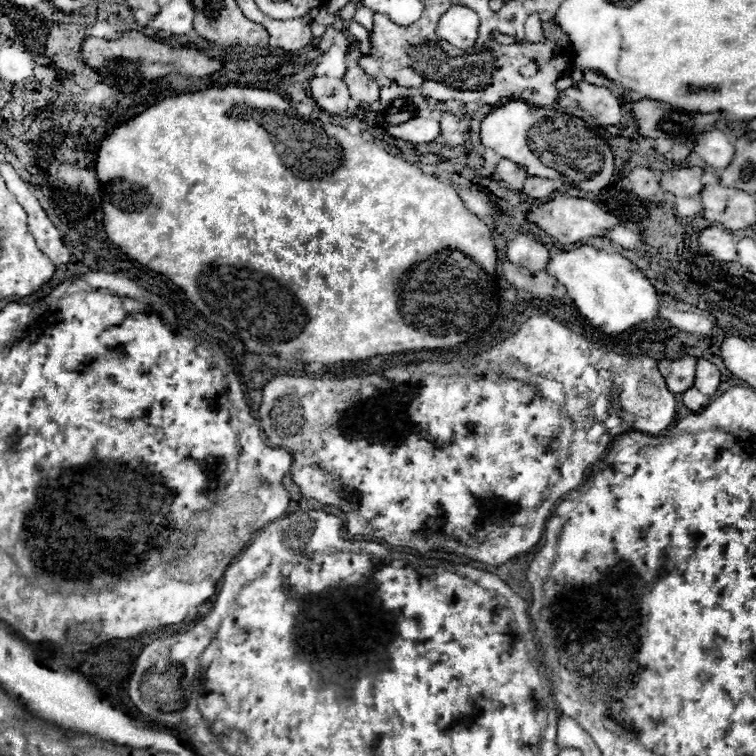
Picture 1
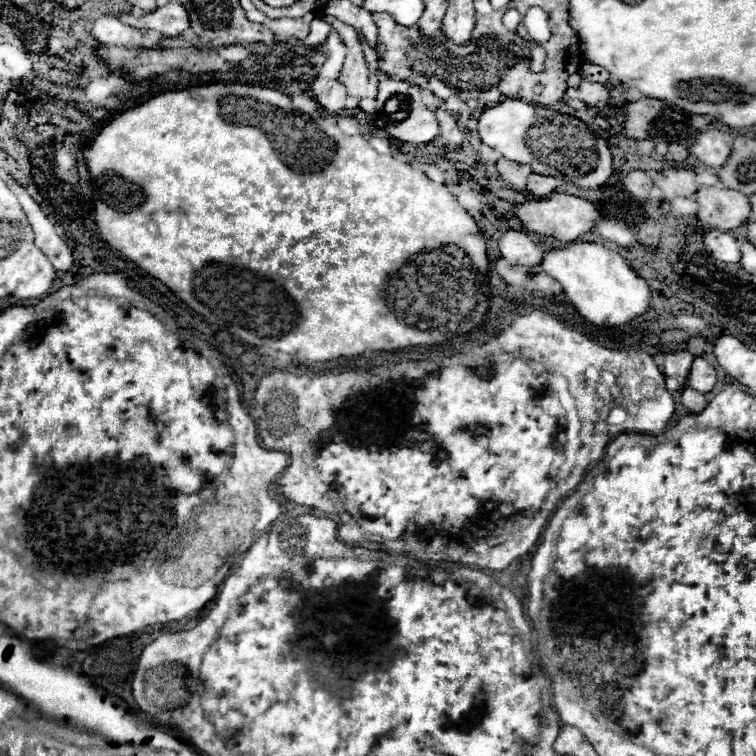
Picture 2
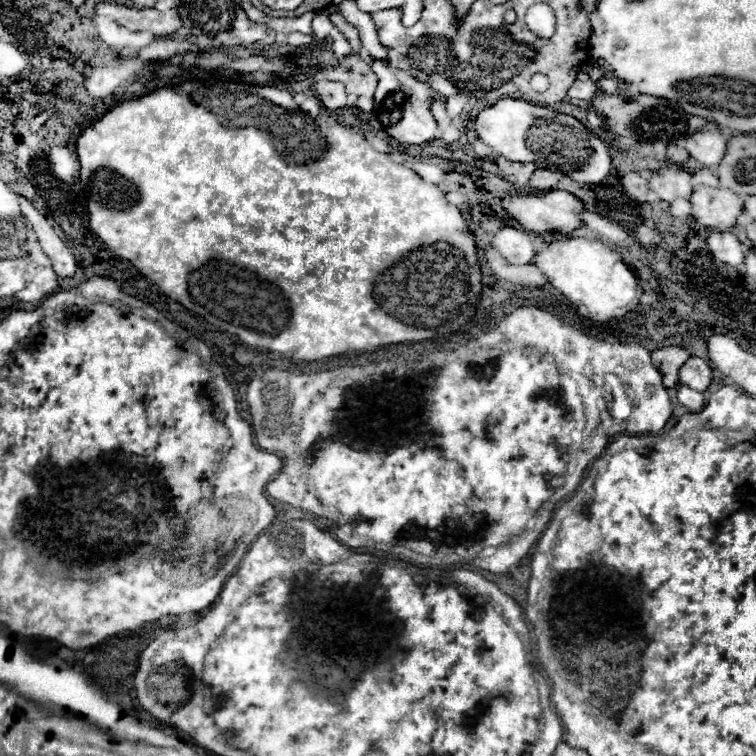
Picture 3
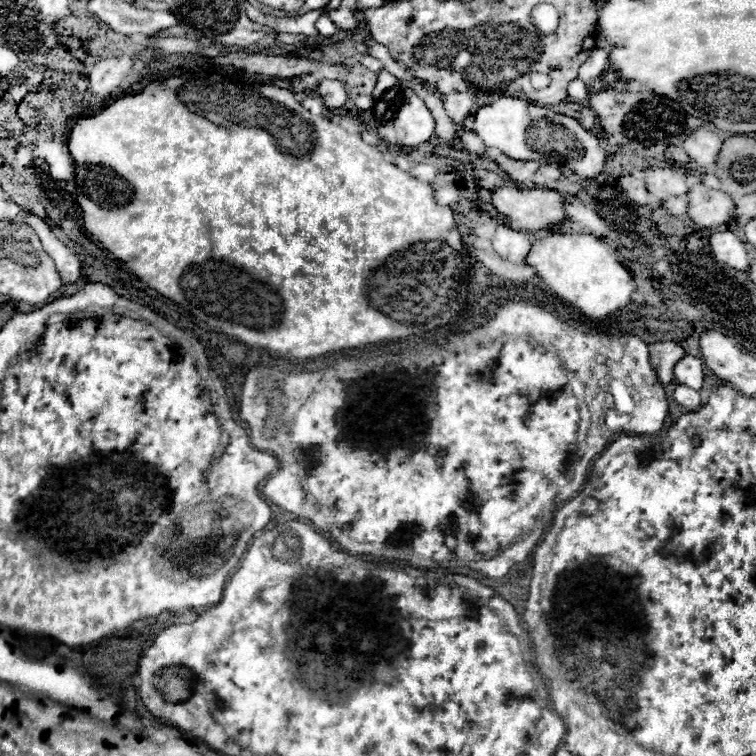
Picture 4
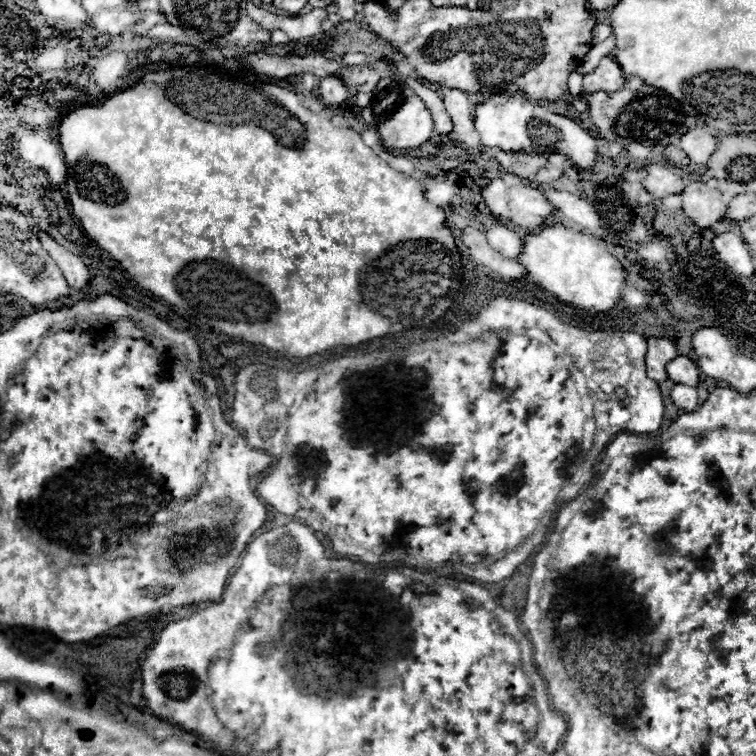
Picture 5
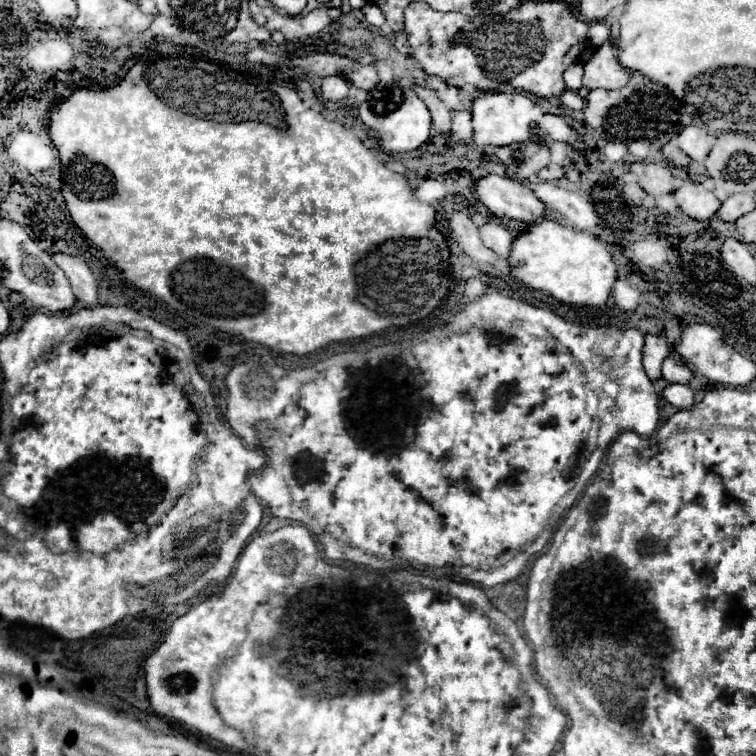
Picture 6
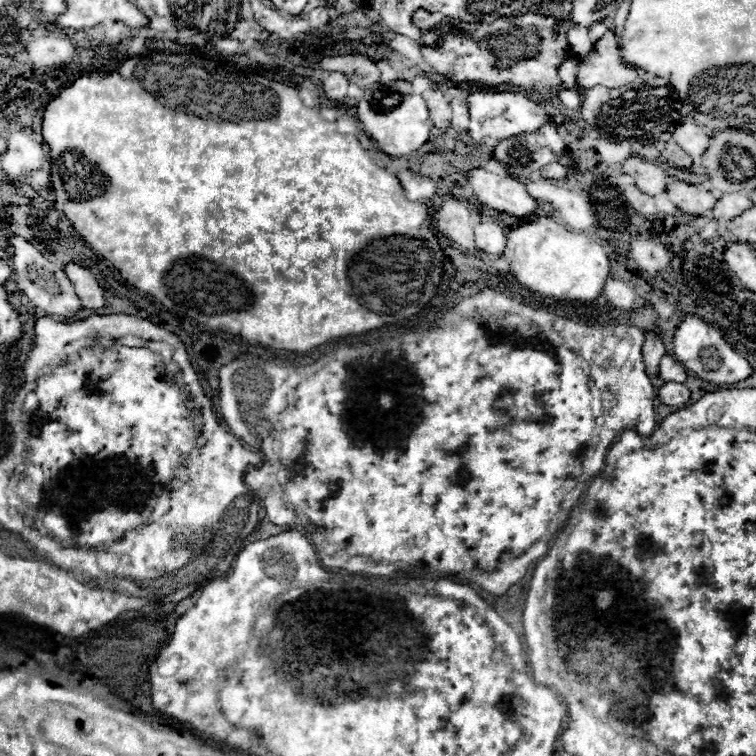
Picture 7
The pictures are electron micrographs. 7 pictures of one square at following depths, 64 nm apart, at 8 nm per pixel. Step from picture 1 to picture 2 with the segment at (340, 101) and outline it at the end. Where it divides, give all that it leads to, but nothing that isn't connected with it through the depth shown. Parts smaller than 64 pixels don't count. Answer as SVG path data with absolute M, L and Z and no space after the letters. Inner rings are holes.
M316 78L312 82L312 92L314 98L320 106L324 106L330 112L340 112L346 108L346 88L338 80L326 80L326 78Z

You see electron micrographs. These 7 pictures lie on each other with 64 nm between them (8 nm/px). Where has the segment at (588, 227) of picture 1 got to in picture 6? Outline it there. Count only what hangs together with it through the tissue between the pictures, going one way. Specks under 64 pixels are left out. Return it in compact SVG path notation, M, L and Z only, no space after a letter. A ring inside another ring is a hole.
M496 174L480 178L476 184L478 200L496 216L506 216L524 224L534 224L544 216L544 202L536 198L536 194L524 184L504 180Z

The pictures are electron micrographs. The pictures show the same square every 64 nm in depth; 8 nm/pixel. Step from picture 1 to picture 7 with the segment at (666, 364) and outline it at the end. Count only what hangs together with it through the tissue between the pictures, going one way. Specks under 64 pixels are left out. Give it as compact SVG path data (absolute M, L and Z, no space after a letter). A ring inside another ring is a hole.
M646 332L646 342L642 346L642 356L644 356L644 368L646 374L658 376L660 372L660 358L666 354L666 346L662 342L660 336L656 336L654 332Z

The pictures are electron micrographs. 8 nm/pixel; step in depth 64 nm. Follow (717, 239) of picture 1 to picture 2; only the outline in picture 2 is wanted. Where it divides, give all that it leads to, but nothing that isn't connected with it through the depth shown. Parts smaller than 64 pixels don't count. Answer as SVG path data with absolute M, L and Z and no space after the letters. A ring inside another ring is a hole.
M710 230L704 234L704 246L706 250L720 262L726 264L738 264L740 262L740 240L736 240L730 232Z

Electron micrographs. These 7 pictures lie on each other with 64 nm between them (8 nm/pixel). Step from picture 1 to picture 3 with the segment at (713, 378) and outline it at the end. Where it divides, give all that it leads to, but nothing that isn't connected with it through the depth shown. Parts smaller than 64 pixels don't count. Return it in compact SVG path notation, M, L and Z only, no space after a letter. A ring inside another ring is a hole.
M692 356L680 370L680 384L694 386L694 390L706 390L712 382L712 368L706 360Z

